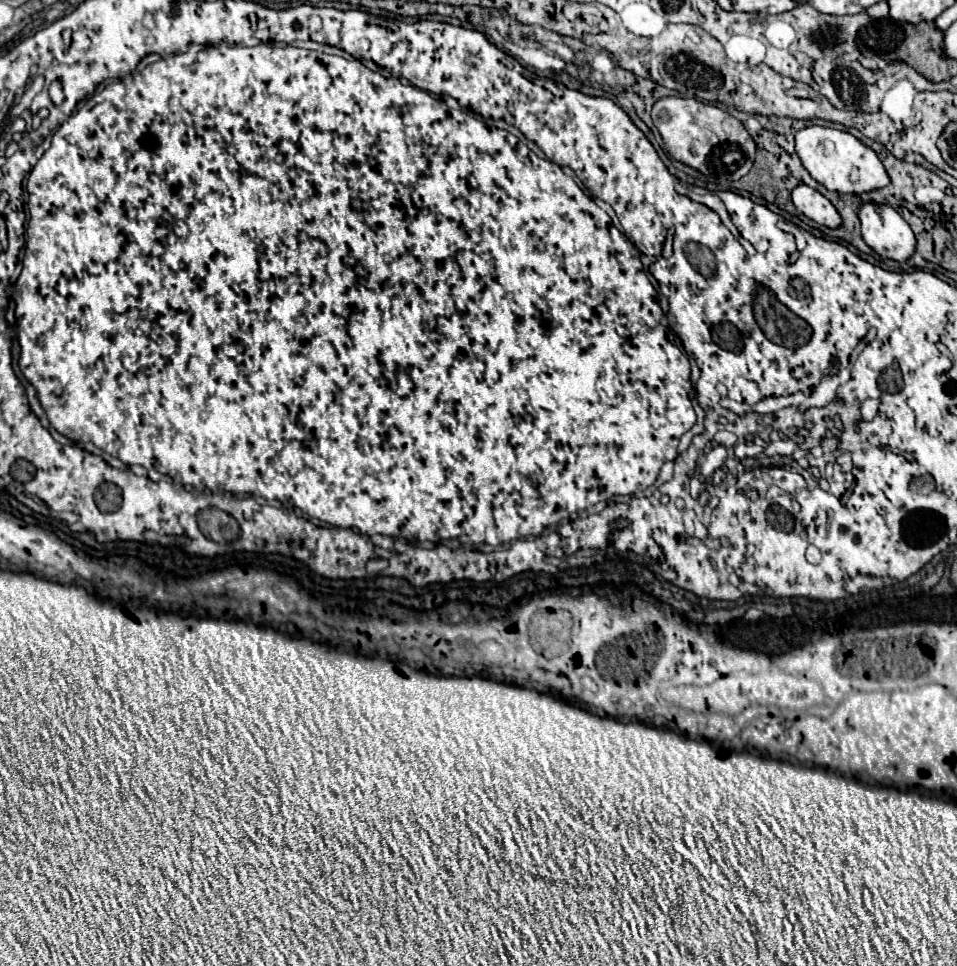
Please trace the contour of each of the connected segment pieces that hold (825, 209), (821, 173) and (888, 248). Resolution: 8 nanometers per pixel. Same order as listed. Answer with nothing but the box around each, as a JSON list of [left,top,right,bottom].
[[792,186,842,228],[796,126,890,194],[860,202,916,262]]

